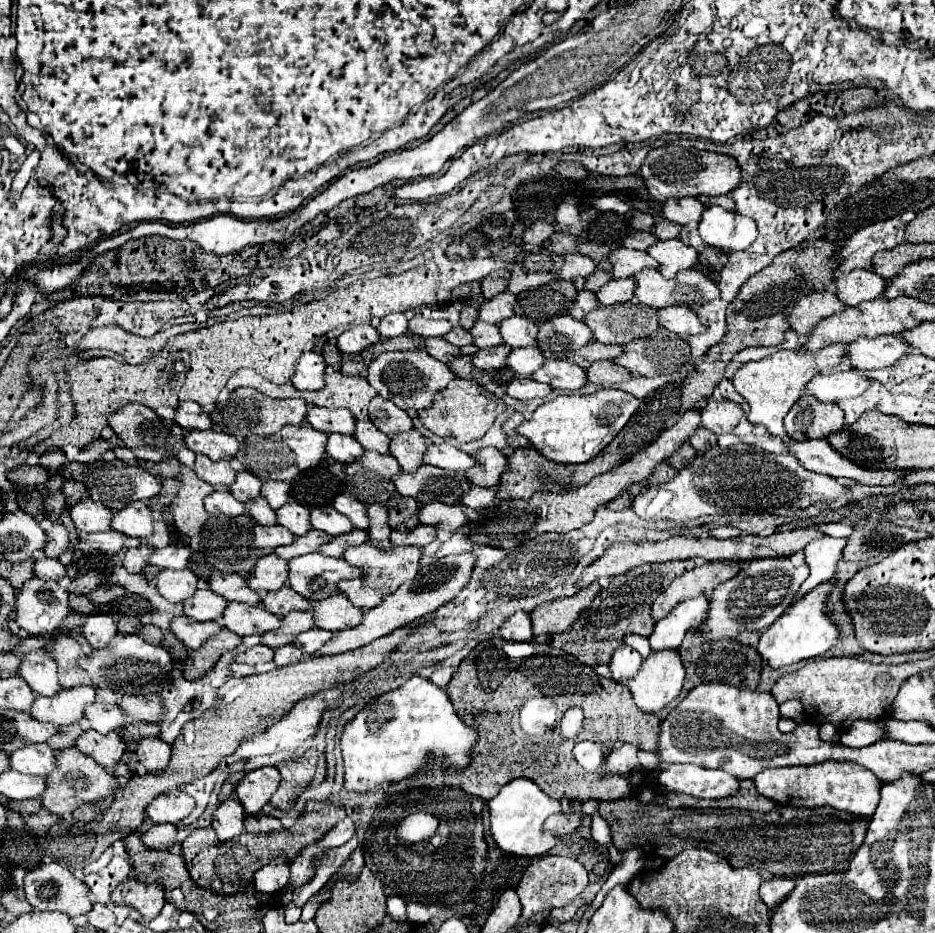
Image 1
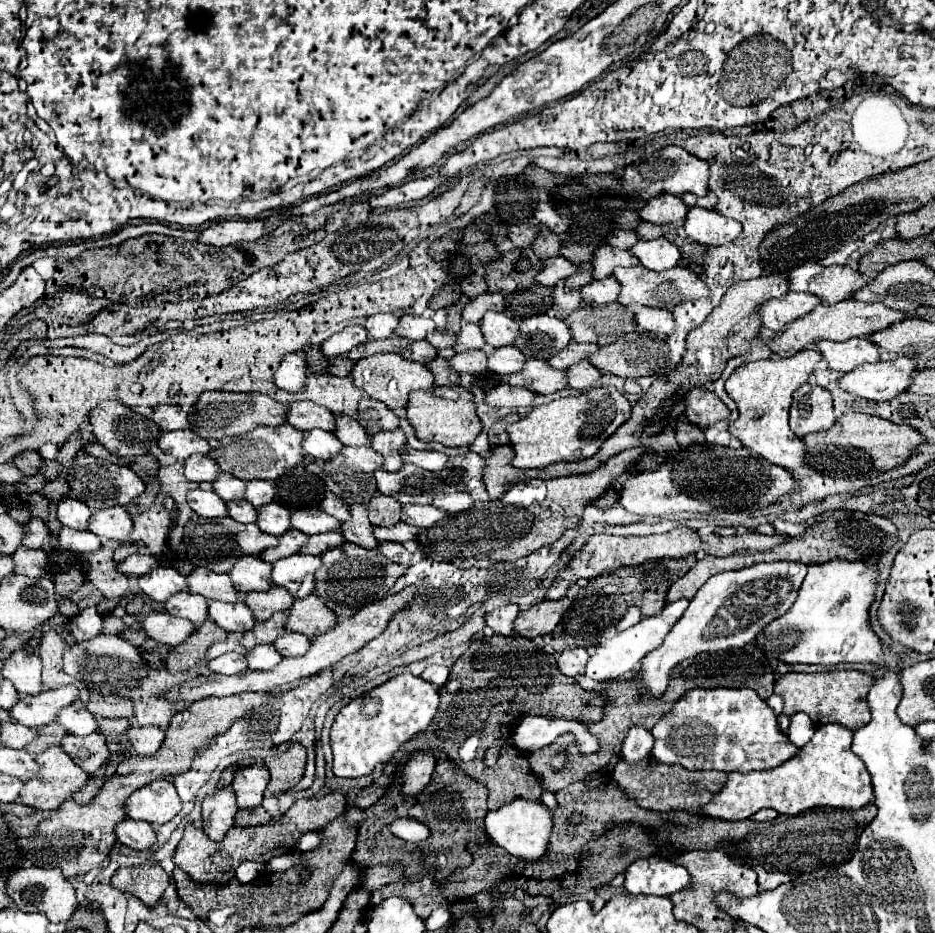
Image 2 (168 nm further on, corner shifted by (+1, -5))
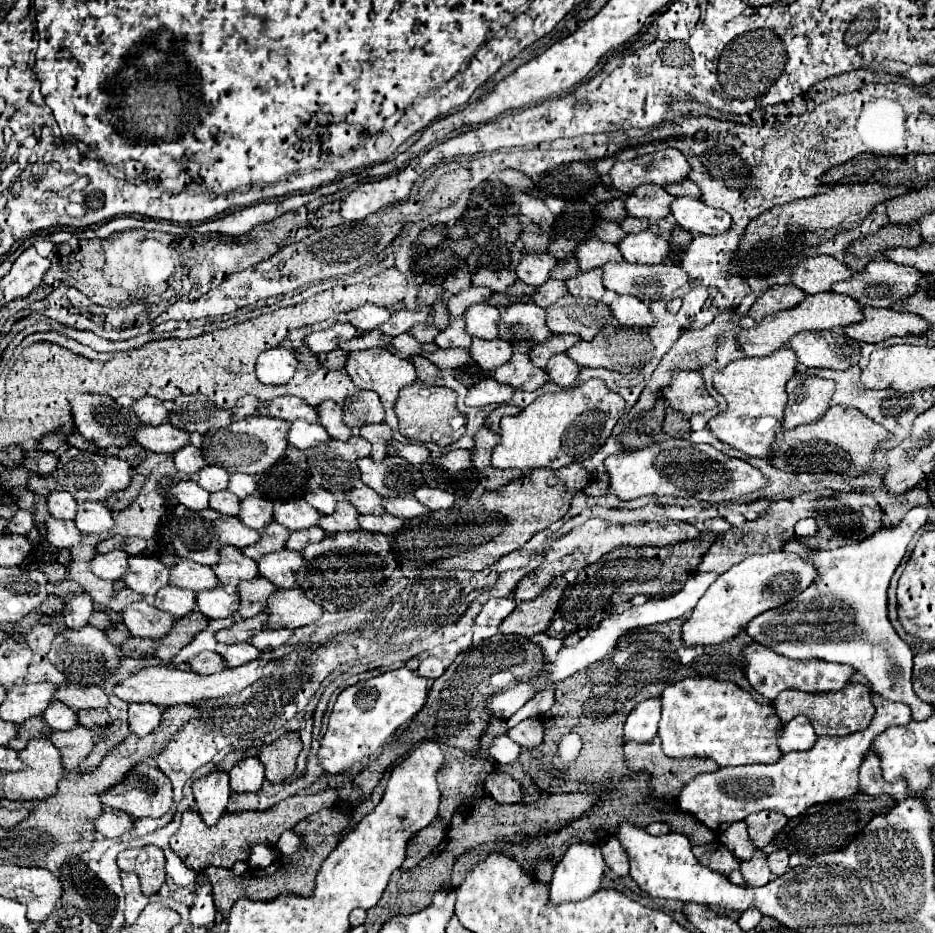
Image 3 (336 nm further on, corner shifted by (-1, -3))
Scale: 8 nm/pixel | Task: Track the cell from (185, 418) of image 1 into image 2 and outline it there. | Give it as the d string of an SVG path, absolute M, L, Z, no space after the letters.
M159 406L153 410L151 420L161 430L183 430L183 428L187 428L187 414L179 406Z

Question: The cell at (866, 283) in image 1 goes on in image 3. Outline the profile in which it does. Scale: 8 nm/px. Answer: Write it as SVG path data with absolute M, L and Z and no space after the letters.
M817 256L803 260L795 268L793 282L805 294L821 294L821 292L829 292L833 284L849 280L849 276L851 272L841 260L833 256Z

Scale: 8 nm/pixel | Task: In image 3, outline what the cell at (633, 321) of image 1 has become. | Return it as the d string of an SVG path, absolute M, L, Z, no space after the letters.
M567 294L547 308L547 322L555 334L577 334L589 342L601 328L613 324L615 316L603 302Z

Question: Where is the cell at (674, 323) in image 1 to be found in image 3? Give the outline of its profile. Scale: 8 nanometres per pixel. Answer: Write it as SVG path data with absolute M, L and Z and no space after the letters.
M617 296L611 302L611 310L623 326L641 326L651 328L655 324L649 306L635 296Z

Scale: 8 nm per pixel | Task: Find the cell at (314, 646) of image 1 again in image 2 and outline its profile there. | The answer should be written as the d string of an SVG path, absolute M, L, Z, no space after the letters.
M285 632L273 642L275 650L279 650L281 656L301 656L309 650L309 638L305 634L297 632Z

